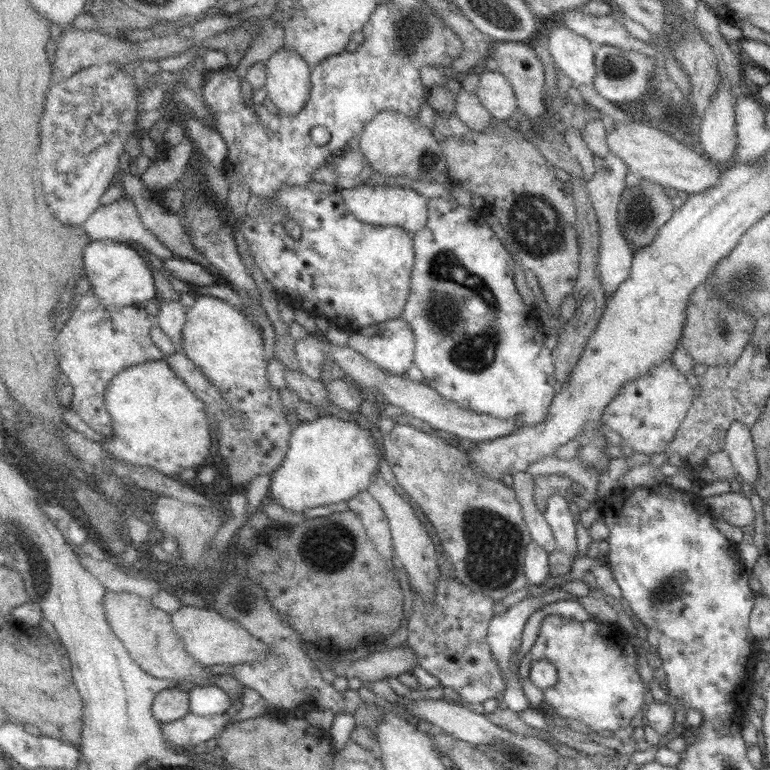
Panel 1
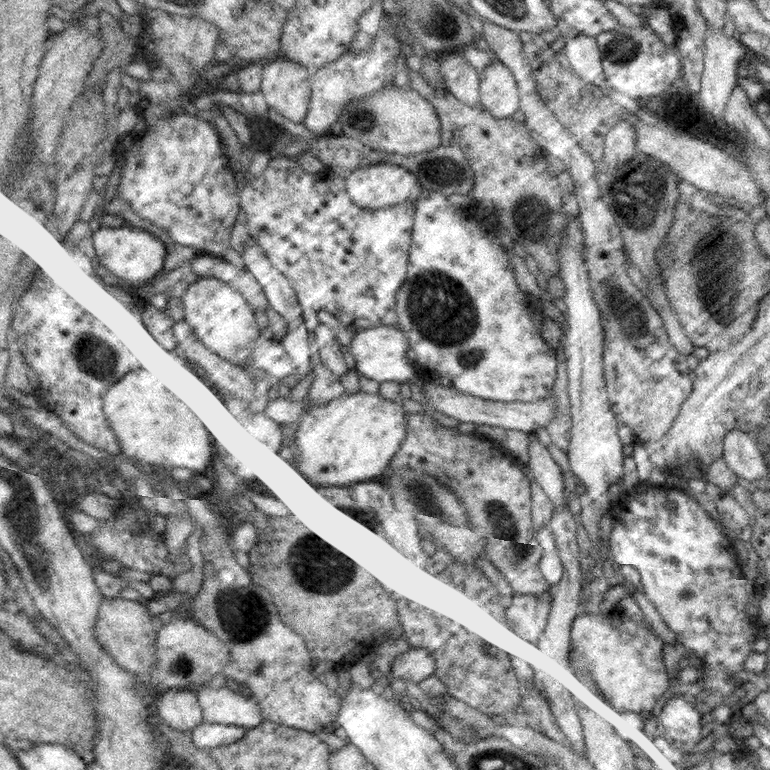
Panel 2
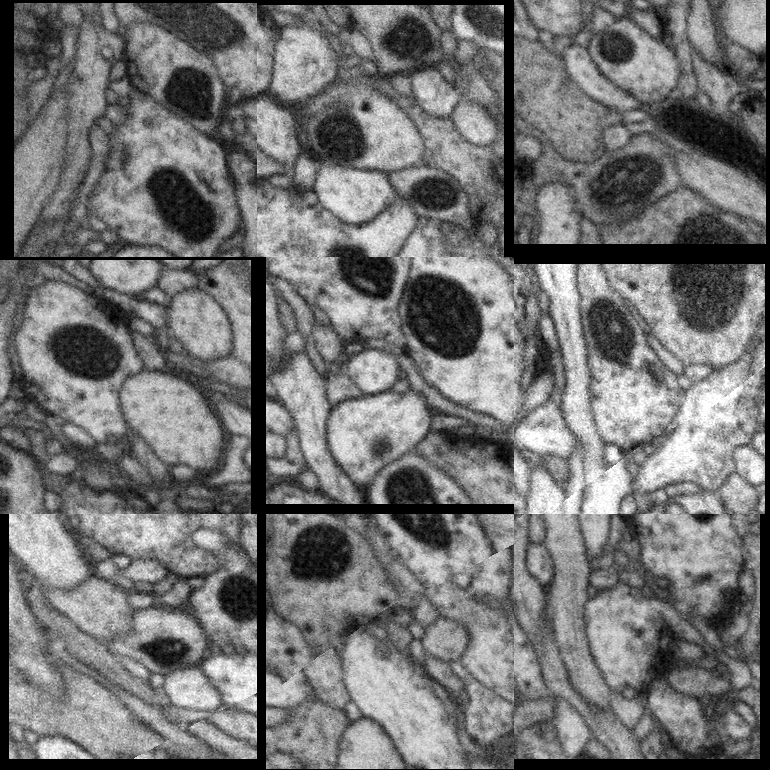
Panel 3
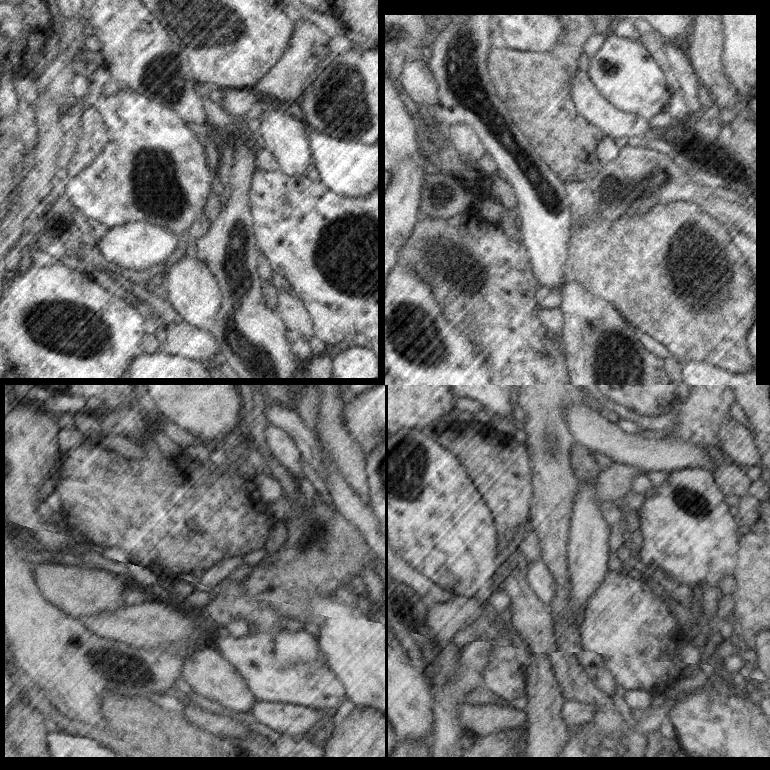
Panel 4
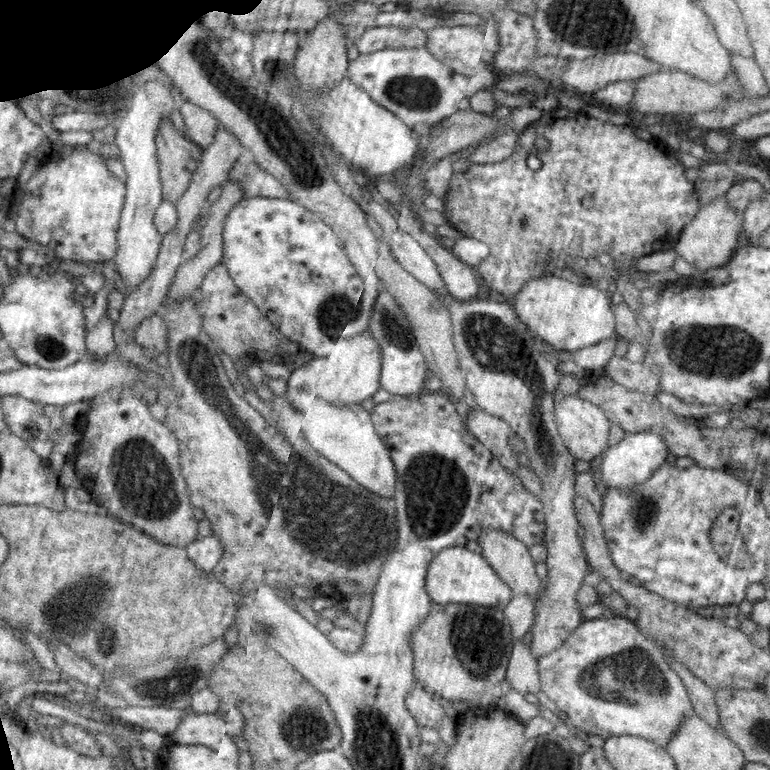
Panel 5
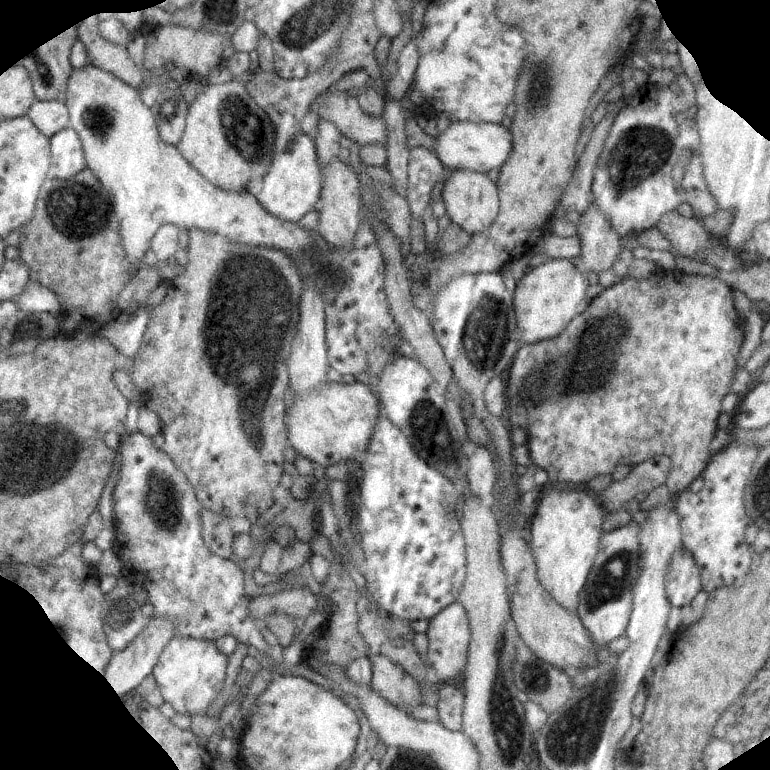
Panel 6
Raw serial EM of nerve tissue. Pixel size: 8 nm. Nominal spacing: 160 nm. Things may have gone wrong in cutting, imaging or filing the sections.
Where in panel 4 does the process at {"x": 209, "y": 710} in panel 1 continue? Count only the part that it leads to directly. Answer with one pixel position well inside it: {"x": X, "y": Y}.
{"x": 278, "y": 667}

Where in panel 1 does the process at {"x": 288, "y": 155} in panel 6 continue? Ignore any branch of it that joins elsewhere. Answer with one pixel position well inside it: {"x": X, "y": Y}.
{"x": 390, "y": 206}

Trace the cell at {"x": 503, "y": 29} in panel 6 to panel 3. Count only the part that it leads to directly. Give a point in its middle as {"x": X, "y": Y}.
{"x": 166, "y": 185}

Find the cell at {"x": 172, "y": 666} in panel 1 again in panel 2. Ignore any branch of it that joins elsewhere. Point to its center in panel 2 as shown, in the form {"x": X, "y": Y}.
{"x": 128, "y": 631}

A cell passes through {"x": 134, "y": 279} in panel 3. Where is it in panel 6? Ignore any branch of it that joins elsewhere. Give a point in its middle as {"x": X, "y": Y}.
{"x": 482, "y": 147}

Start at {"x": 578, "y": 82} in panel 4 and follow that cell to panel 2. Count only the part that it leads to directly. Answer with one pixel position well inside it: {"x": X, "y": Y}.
{"x": 582, "y": 51}

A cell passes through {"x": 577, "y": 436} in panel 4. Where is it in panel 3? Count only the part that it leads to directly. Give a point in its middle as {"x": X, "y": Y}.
{"x": 542, "y": 432}

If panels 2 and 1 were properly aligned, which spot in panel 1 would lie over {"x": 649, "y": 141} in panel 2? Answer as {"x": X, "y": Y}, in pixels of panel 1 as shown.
{"x": 650, "y": 151}

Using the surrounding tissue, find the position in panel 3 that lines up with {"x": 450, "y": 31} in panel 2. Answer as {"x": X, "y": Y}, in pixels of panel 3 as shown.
{"x": 430, "y": 55}

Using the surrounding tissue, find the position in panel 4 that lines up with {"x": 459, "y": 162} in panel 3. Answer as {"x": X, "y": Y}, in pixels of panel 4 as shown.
{"x": 455, "y": 165}

